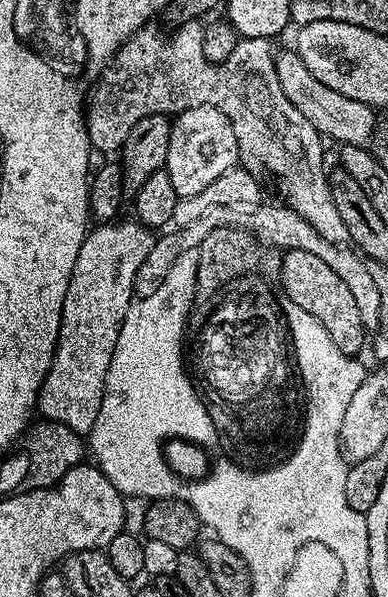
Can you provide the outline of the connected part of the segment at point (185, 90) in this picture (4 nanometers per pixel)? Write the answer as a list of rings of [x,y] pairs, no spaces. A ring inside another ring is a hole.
[[[200,20],[185,21],[174,28],[171,40],[167,40],[159,31],[151,31],[150,26],[138,27],[127,42],[119,47],[111,56],[95,92],[90,92],[89,106],[85,111],[87,140],[92,148],[99,151],[118,152],[122,148],[125,137],[129,137],[129,129],[141,121],[141,117],[165,115],[174,117],[180,111],[193,109],[197,105],[210,105],[213,109],[221,109],[225,117],[233,125],[233,133],[237,137],[240,156],[248,164],[256,168],[264,167],[269,174],[275,175],[279,182],[282,202],[292,207],[325,241],[340,245],[348,242],[345,221],[337,213],[337,205],[333,205],[331,180],[328,168],[323,168],[323,143],[319,131],[305,121],[304,115],[289,105],[289,97],[281,93],[281,81],[277,81],[275,72],[276,52],[271,51],[272,40],[240,38],[235,48],[223,63],[212,65],[203,56],[203,27]]]

